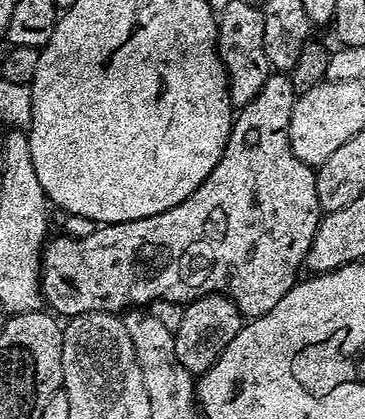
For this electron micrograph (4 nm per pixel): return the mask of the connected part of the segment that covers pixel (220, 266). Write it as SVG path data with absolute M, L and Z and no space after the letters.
M281 71L270 72L259 95L255 95L255 99L251 99L251 103L240 106L236 110L233 130L227 139L227 147L223 147L223 155L219 159L219 163L215 163L211 175L207 175L207 179L203 179L203 183L199 183L197 190L191 195L187 195L187 199L183 199L183 203L179 203L167 211L159 211L159 215L147 215L147 219L135 219L94 228L94 233L89 233L86 237L77 237L74 241L69 237L57 237L54 241L52 238L46 244L41 255L41 289L48 308L54 314L68 319L77 317L81 313L120 314L130 307L149 307L152 301L157 300L157 302L184 307L190 301L197 301L208 293L220 293L233 300L239 312L246 318L261 317L267 311L271 311L271 307L275 307L275 303L279 303L279 299L283 299L283 295L287 295L287 291L291 291L291 287L297 284L299 280L297 272L302 272L305 257L309 253L311 243L315 239L315 231L323 216L323 210L315 191L317 174L314 166L300 161L289 142L288 128L294 100L291 77Z

